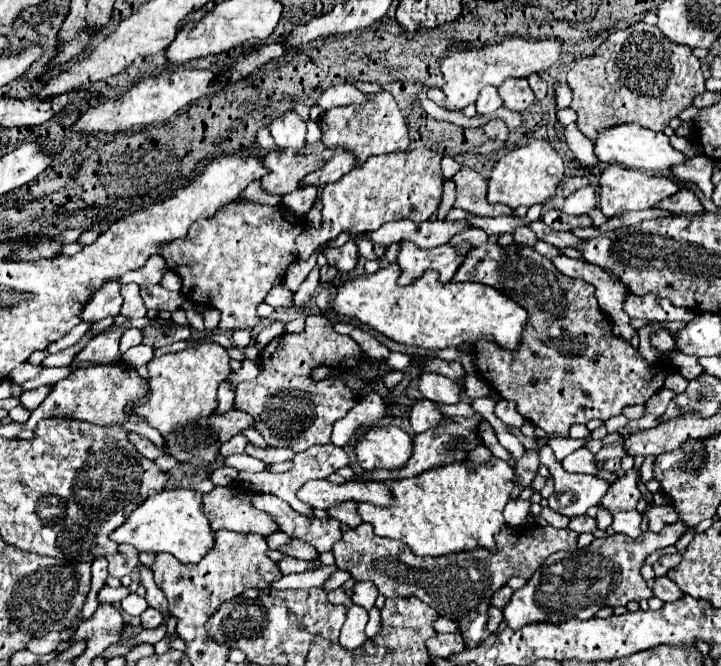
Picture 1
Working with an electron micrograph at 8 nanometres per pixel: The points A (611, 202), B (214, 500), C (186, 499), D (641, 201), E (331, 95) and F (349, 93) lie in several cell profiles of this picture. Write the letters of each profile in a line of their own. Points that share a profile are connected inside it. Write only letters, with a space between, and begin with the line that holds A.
A D
B
C
E F

